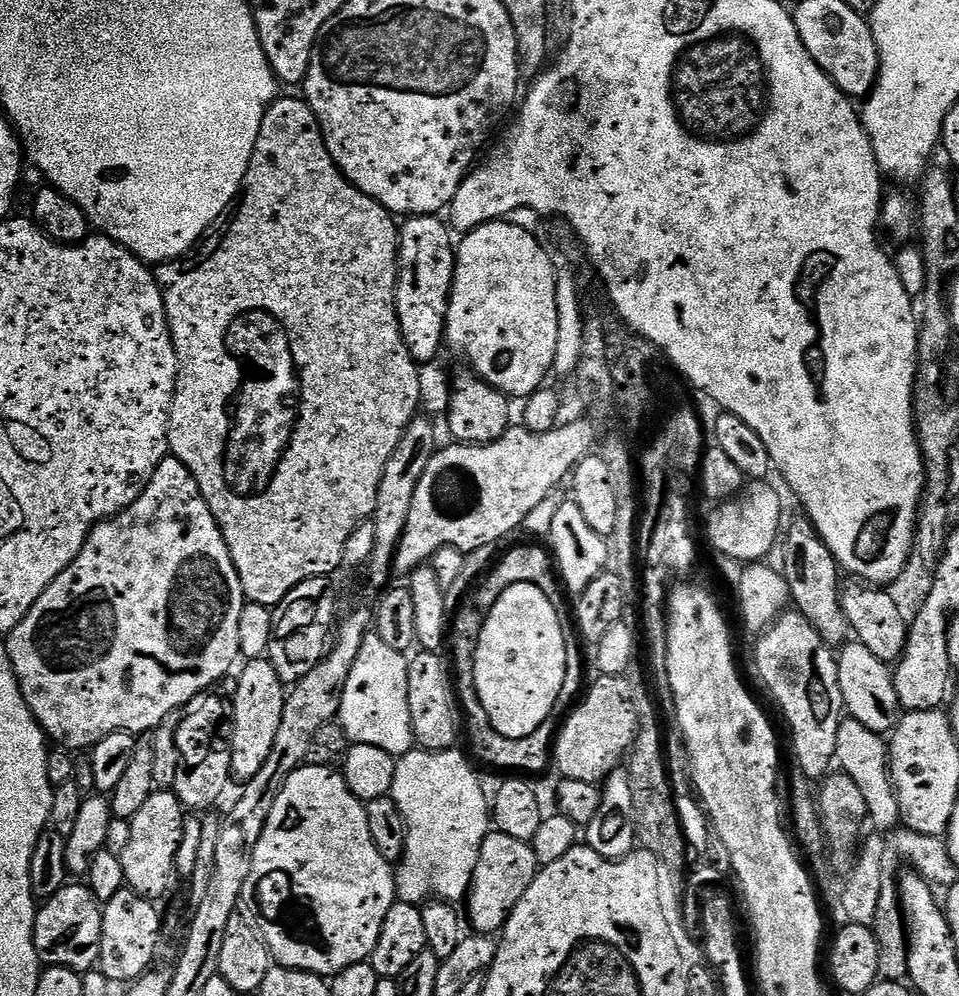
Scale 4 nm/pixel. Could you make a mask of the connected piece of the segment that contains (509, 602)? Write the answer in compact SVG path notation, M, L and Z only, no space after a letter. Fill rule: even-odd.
M509 584L502 598L494 602L490 614L485 618L474 654L472 681L495 735L504 736L508 740L521 740L545 727L549 723L548 715L555 710L556 703L564 692L568 664L570 658L566 654L562 622L558 622L558 614L550 598L533 584Z

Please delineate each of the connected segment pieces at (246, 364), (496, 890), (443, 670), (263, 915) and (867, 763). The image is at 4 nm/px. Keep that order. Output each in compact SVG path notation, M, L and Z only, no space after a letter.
M248 308L228 324L224 340L228 340L228 356L240 372L240 400L244 400L232 412L232 428L244 428L248 420L256 420L256 460L284 460L288 444L296 440L296 424L300 424L296 408L304 408L300 404L304 376L300 376L300 360L296 360L300 352L292 348L292 328L284 316L268 312L268 308Z
M495 830L489 831L481 843L477 868L473 872L472 885L466 897L466 920L472 923L471 931L476 934L499 933L514 906L518 906L522 894L526 894L530 882L534 882L537 871L535 851L529 841L510 838L510 834Z
M417 651L409 663L409 710L412 723L413 738L421 749L431 752L442 752L457 747L456 739L462 736L462 709L456 694L454 672L447 659L443 660L440 652Z
M305 763L296 768L286 778L274 806L270 810L270 818L266 822L266 830L262 830L262 838L254 846L254 854L250 862L250 874L248 875L247 891L252 892L252 900L256 903L256 912L260 915L258 931L268 946L269 953L277 965L285 968L295 968L302 972L312 972L316 976L332 978L337 973L346 970L355 964L363 964L369 959L382 934L382 926L386 922L386 914L398 903L396 889L396 875L393 865L378 850L374 838L370 834L370 822L368 821L368 810L362 801L353 794L348 784L335 767L323 764Z
M851 718L841 719L836 743L836 760L839 767L851 774L854 782L858 782L862 798L866 798L871 827L877 833L888 834L901 823L901 816L899 798L889 775L889 745L880 740L883 739L877 733L866 730L862 722Z

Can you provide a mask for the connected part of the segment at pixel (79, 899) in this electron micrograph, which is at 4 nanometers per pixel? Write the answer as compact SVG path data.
M68 882L52 897L45 899L36 909L34 922L34 946L41 965L73 968L81 974L88 974L92 967L95 969L100 963L103 917L101 901L84 882Z

